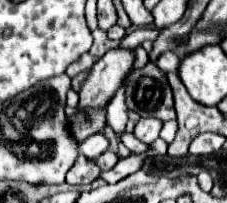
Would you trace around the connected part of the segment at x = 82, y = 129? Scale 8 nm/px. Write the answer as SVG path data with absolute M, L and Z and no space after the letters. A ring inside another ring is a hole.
M96 108L94 110L94 120L90 120L90 112L76 112L68 118L68 130L72 132L74 140L78 140L78 144L82 140L86 140L92 134L102 132L106 126L106 116L104 116L104 108Z

